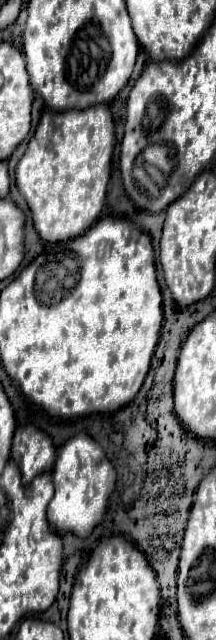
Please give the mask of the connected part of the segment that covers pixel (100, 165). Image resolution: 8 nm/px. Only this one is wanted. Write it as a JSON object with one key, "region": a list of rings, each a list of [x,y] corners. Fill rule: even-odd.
{"region":[[[107,105],[85,111],[45,111],[17,165],[17,187],[25,197],[33,225],[47,243],[69,241],[85,233],[101,215],[111,175],[113,117]]]}

